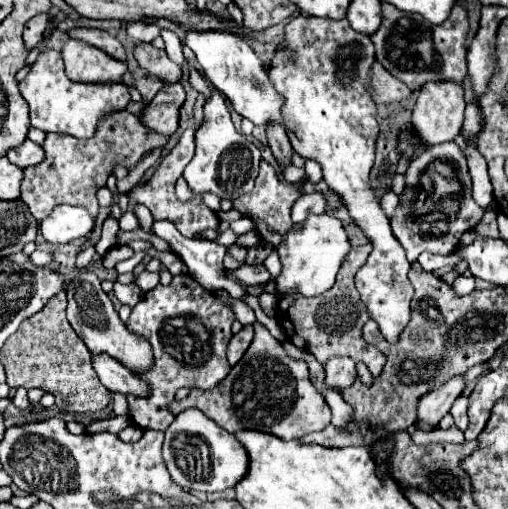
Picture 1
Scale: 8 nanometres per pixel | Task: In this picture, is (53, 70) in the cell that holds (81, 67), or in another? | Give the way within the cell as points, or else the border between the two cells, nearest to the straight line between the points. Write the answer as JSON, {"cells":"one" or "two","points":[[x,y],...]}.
{"cells":"two","points":[[61,52],[64,59],[65,73],[67,74],[67,77],[71,79],[71,81],[83,83],[98,83],[122,80]]}

